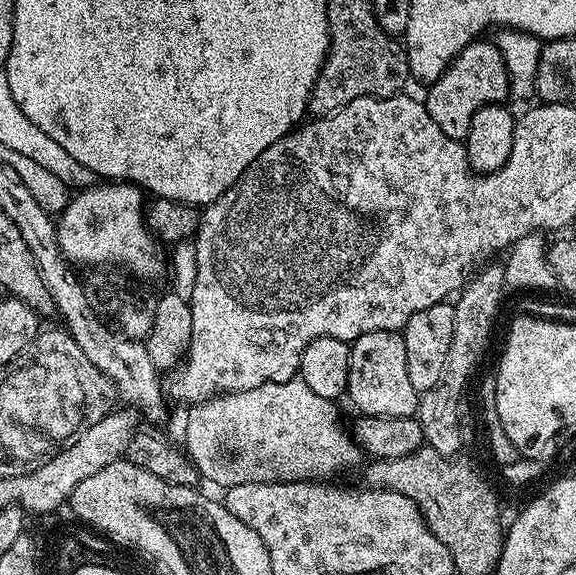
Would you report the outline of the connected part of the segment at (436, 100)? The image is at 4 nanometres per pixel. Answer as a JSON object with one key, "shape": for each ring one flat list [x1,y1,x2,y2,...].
{"shape":[[476,40,470,42,453,61,443,70,443,74,437,81,430,83,426,87,427,98,425,97,425,105,429,116,433,116,433,124,437,124,437,128,441,128,441,132,445,132,445,136,466,139,469,132,469,124,473,120,473,116,482,106,494,106,503,104,509,98,509,76,505,72,505,60,501,60,501,52,496,48,494,41]]}

